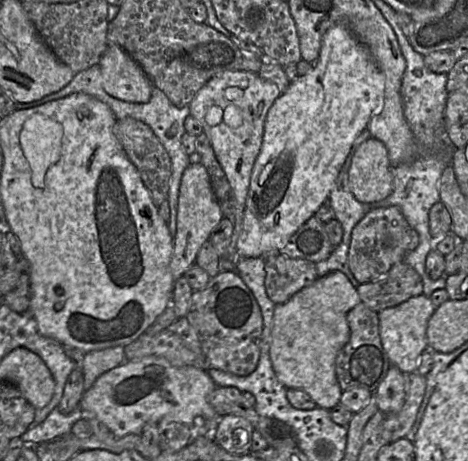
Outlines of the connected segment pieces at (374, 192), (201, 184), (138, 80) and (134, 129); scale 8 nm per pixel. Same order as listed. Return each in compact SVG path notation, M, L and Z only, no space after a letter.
M370 137L356 150L348 172L349 187L361 203L375 203L393 191L392 165L383 142Z
M201 163L191 164L185 169L180 182L176 235L173 239L173 254L170 261L170 271L174 281L196 264L196 256L201 246L209 241L212 231L222 218L223 214L213 192L207 170Z
M108 45L98 65L107 94L129 103L147 103L150 100L152 82L124 49Z
M131 117L117 120L114 133L127 157L138 170L143 184L150 192L154 205L158 207L164 200L168 199L172 174L172 163L166 149L147 124Z

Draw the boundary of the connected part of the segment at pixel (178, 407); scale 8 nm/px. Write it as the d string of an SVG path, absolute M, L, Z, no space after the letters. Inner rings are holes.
M154 355L146 356L143 358L140 358L138 360L130 360L125 361L121 365L105 372L104 374L100 375L93 385L84 391L81 401L79 403L79 408L81 408L82 412L92 412L97 419L99 419L102 423L104 423L108 429L116 436L116 437L124 437L127 434L139 434L141 435L143 427L148 423L158 423L160 420L173 420L181 422L185 425L187 425L192 430L192 441L197 436L202 436L207 431L213 431L213 437L214 437L214 431L216 430L219 420L221 416L219 416L214 408L211 406L211 404L208 401L208 396L210 393L217 387L212 378L209 376L208 371L202 370L193 366L183 366L183 367L176 367L173 366L168 360L166 360L163 357L158 357ZM196 416L201 416L205 419L205 422L203 426L197 426L194 423L194 419Z

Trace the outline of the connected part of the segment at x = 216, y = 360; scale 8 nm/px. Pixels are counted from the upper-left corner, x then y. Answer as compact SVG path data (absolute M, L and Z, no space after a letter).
M220 271L206 287L193 291L186 314L210 368L237 376L247 376L257 367L263 318L260 307L247 285L235 271Z

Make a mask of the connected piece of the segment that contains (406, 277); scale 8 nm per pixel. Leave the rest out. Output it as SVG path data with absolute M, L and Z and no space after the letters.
M401 261L379 279L360 284L357 292L367 307L379 313L423 294L423 282L412 266Z

